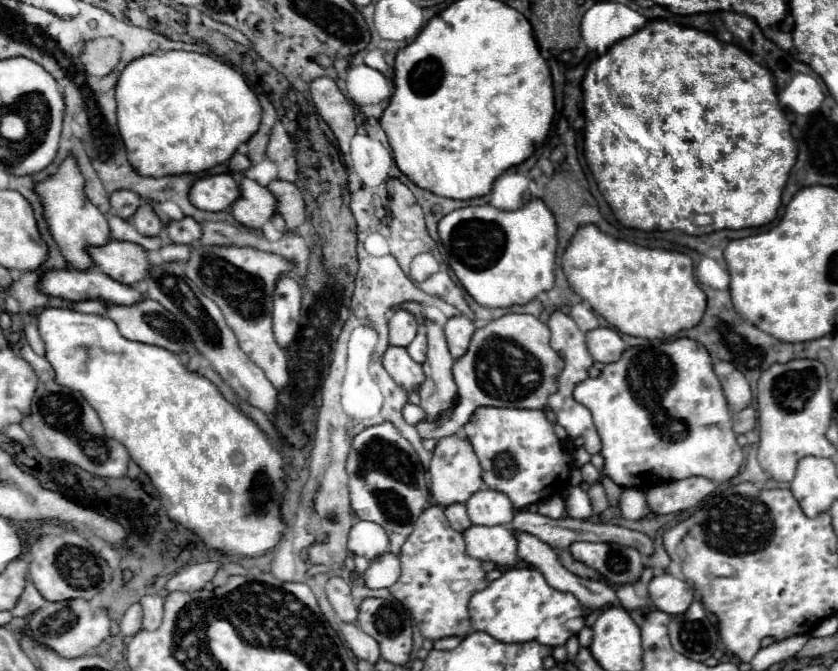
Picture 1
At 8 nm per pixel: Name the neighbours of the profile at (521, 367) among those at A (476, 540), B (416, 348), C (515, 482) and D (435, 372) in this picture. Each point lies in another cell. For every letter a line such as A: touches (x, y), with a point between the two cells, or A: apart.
A: apart
B: apart
C: touches (500, 407)
D: touches (454, 394)

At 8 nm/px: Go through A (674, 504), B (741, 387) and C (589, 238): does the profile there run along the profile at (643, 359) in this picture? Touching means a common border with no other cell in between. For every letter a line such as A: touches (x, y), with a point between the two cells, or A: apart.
A: touches (684, 478)
B: touches (720, 383)
C: touches (663, 339)

